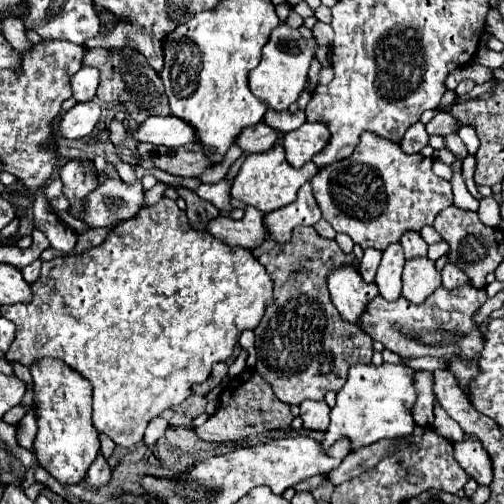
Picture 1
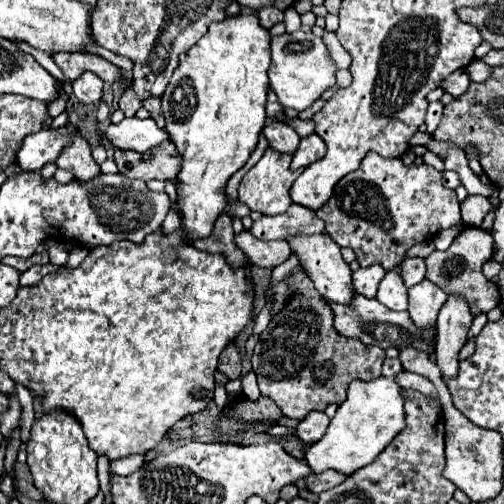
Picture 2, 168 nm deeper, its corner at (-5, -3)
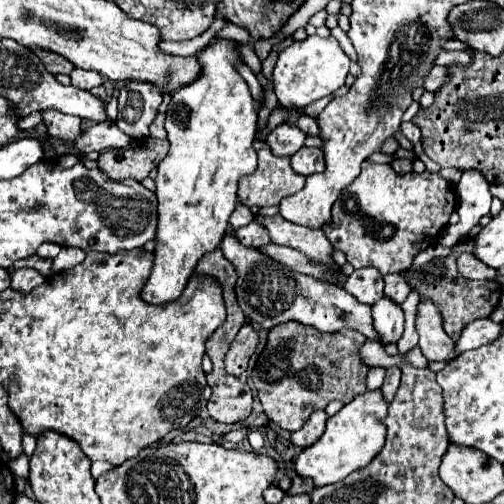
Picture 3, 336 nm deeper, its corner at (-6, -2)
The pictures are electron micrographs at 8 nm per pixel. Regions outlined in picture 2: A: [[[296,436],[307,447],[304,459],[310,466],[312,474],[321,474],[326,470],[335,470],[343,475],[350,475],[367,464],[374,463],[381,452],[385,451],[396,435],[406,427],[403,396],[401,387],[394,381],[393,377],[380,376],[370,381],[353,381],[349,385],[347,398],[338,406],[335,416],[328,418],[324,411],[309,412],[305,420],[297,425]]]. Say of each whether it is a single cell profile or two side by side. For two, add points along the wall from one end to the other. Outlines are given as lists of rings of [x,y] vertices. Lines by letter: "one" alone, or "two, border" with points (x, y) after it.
A: two, border (331, 419), (323, 434), (316, 441), (307, 445)

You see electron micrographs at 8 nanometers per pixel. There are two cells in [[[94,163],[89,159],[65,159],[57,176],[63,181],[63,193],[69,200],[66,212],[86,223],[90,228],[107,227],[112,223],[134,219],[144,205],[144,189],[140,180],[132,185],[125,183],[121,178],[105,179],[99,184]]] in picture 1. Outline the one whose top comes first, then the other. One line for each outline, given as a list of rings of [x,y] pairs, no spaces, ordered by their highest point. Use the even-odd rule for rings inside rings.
[[[65,159],[58,168],[57,176],[63,181],[62,195],[70,203],[66,212],[75,218],[84,214],[85,201],[100,185],[95,168],[89,159]]]
[[[121,178],[105,179],[85,201],[85,212],[78,219],[90,228],[134,219],[144,205],[144,189],[140,180],[132,185]]]

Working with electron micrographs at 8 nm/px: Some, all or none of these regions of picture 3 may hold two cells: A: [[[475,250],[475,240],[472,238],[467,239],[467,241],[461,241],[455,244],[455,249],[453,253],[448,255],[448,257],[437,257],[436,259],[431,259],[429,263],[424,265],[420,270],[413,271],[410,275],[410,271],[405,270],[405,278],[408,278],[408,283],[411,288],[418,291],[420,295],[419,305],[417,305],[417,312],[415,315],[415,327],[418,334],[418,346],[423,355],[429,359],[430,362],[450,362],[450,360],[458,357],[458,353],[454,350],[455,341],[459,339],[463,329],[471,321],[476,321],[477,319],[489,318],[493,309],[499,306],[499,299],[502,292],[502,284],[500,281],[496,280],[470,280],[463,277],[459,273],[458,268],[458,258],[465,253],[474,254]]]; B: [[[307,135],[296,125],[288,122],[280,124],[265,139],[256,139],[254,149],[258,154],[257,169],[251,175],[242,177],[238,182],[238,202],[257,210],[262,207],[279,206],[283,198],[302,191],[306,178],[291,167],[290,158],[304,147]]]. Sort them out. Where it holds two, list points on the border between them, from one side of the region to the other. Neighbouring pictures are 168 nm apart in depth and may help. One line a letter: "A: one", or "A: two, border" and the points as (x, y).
A: two, border (421, 300), (428, 298), (434, 304), (442, 317), (443, 329), (454, 341)
B: two, border (264, 139), (272, 152), (278, 156), (286, 155), (289, 158)

